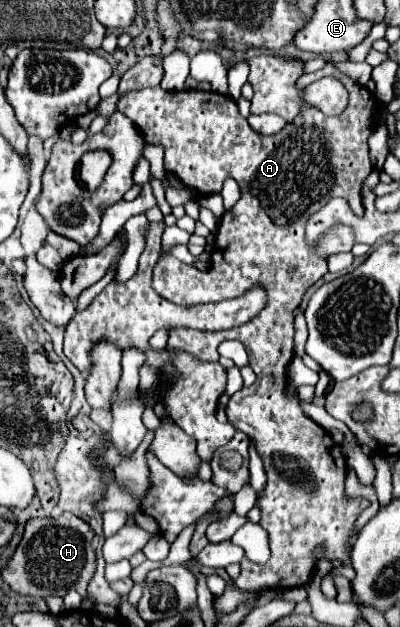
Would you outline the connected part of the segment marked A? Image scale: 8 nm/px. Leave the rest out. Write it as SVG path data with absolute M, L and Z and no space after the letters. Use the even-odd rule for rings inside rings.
M350 79L350 105L338 117L326 117L312 105L302 105L298 117L288 123L276 135L260 135L256 133L248 121L238 113L238 105L232 97L220 95L214 91L164 91L160 85L136 89L118 97L118 111L130 117L148 143L162 143L166 149L164 167L172 171L182 185L192 187L199 195L220 193L226 177L234 177L240 185L242 197L240 201L224 213L224 221L218 225L218 237L212 247L210 267L200 271L186 265L174 257L164 257L154 267L154 291L176 305L200 305L200 303L218 303L222 299L234 299L236 295L244 295L256 281L262 281L268 289L268 307L254 317L250 323L242 327L234 327L228 331L192 331L192 329L174 329L168 335L168 349L186 351L192 357L203 362L217 362L220 355L218 345L224 339L240 341L250 357L250 365L254 367L256 381L250 387L244 387L234 393L226 407L228 423L234 429L246 433L254 445L258 455L264 461L264 469L268 475L266 491L260 497L262 509L262 527L270 533L272 557L264 565L248 563L242 559L242 573L236 579L240 589L288 589L306 585L316 567L316 549L322 547L322 555L326 559L344 559L348 561L350 535L354 531L354 523L358 515L370 505L366 499L348 499L344 495L344 479L346 479L346 457L342 447L334 445L328 431L316 425L308 415L304 415L298 397L288 395L288 375L286 365L294 357L294 311L300 305L308 287L312 287L324 275L324 259L319 255L331 255L351 251L354 246L352 229L339 225L326 232L315 248L308 247L304 241L304 225L308 217L322 209L324 203L332 197L344 197L350 201L350 207L356 215L364 215L364 205L360 201L362 181L372 171L368 137L378 125L378 99L366 87L354 83ZM288 217L298 217L288 225Z

